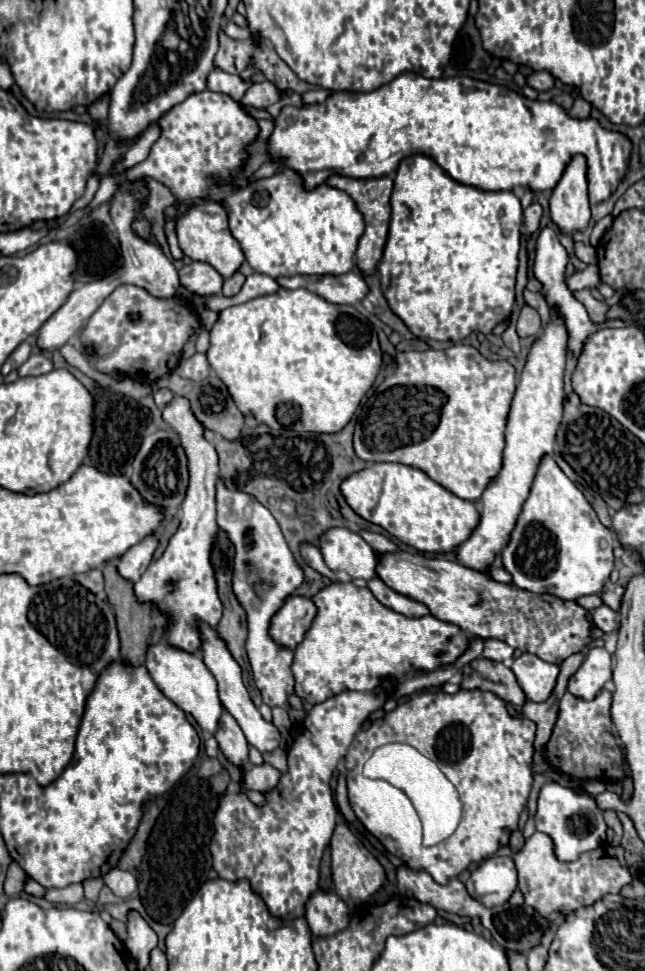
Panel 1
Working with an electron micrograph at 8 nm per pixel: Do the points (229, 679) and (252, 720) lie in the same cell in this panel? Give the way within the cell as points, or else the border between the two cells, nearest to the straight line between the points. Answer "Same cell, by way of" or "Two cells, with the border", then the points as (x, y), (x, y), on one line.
Same cell, by way of (240, 715), (247, 721)

